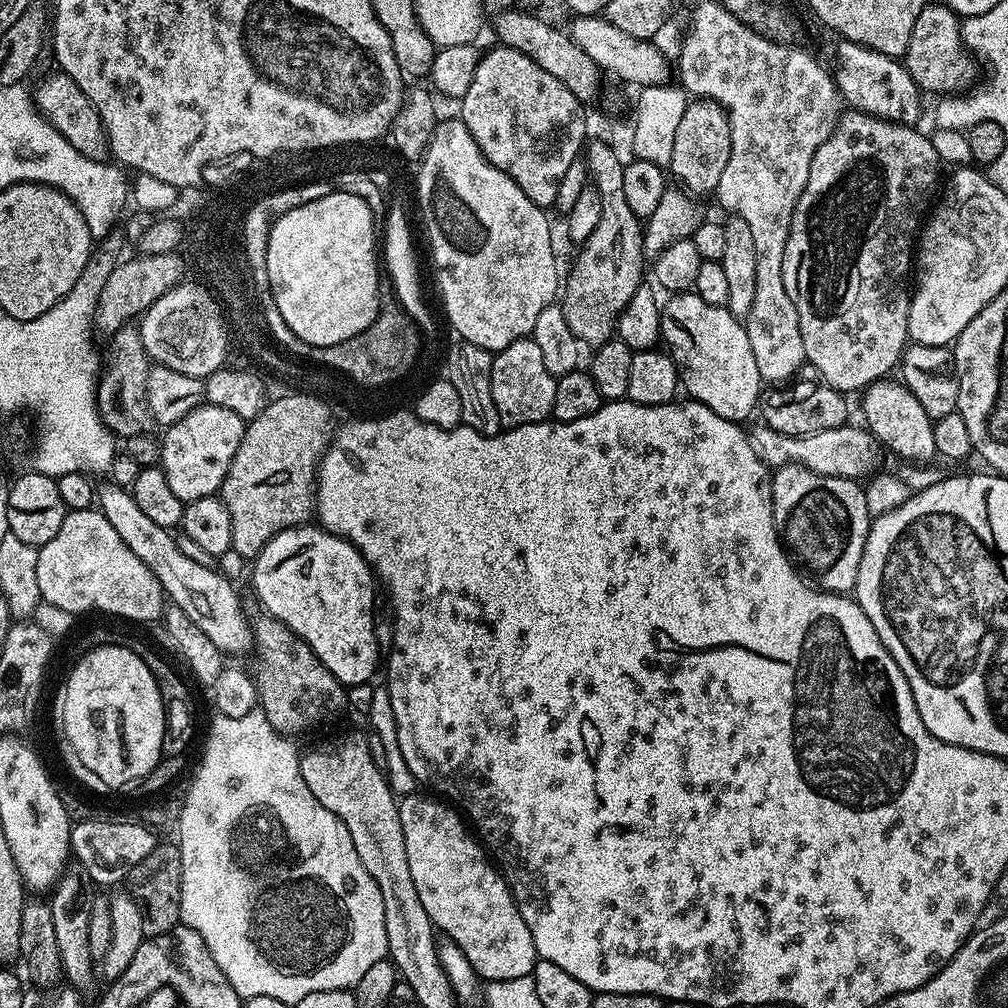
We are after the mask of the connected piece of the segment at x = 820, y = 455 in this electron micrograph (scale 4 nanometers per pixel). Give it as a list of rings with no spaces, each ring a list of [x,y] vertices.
[[[763,422],[757,424],[756,429],[748,432],[748,441],[750,446],[754,446],[754,454],[758,454],[758,458],[762,458],[762,462],[767,464],[769,469],[775,470],[787,464],[800,464],[812,470],[814,474],[826,474],[834,478],[859,481],[860,476],[869,475],[868,455],[871,454],[876,440],[872,433],[863,427],[852,428],[853,425],[847,423],[834,430],[818,430],[818,434],[791,436],[778,434],[778,430],[769,428]]]

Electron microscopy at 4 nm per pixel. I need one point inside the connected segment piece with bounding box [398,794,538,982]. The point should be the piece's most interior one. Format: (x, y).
(464, 895)

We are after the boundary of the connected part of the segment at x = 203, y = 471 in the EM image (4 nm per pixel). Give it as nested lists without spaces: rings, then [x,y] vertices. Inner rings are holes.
[[[205,402],[190,410],[186,418],[167,425],[165,432],[168,433],[160,440],[159,467],[166,474],[166,482],[170,482],[170,490],[174,490],[180,500],[187,502],[219,493],[226,470],[230,470],[234,454],[238,454],[245,423],[234,410]]]

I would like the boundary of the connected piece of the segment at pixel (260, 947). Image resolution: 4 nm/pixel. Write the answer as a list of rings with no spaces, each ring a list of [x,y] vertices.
[[[257,710],[246,714],[243,718],[226,718],[219,714],[213,715],[212,725],[208,728],[208,741],[205,742],[204,757],[200,760],[200,765],[196,768],[196,777],[192,780],[192,785],[188,788],[188,793],[182,796],[180,806],[180,823],[178,825],[178,833],[180,832],[180,840],[178,839],[178,847],[180,849],[180,857],[182,858],[182,898],[180,899],[180,919],[183,927],[194,930],[198,934],[202,934],[202,942],[206,942],[206,946],[210,950],[210,954],[214,954],[214,962],[218,962],[218,970],[222,970],[222,974],[226,974],[226,978],[230,982],[230,986],[234,986],[234,990],[244,1000],[250,998],[258,998],[265,996],[266,998],[278,998],[278,1002],[286,1002],[289,1006],[296,1005],[299,1000],[306,998],[306,994],[314,994],[318,990],[338,990],[339,988],[355,989],[357,982],[362,978],[362,974],[366,974],[366,970],[370,970],[370,966],[374,966],[374,962],[385,959],[388,956],[386,927],[383,921],[383,904],[381,891],[378,883],[374,882],[374,878],[366,872],[366,867],[362,866],[362,861],[358,858],[358,853],[354,850],[353,839],[350,838],[350,832],[346,826],[330,812],[325,806],[319,804],[317,798],[310,792],[306,783],[302,780],[302,774],[299,772],[299,760],[301,753],[296,750],[292,744],[293,741],[289,737],[282,735],[274,730],[274,726],[270,726],[270,722],[266,718],[263,710]]]

